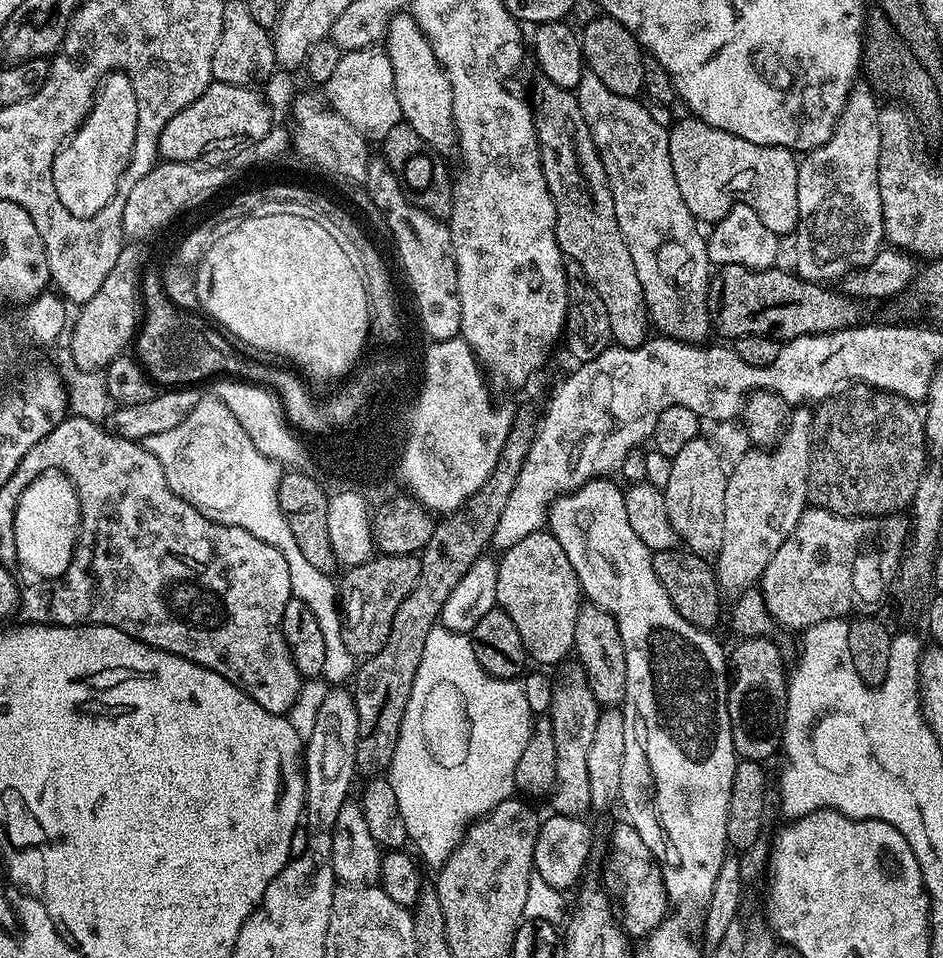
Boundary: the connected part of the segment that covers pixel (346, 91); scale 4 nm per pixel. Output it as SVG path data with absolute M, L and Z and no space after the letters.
M380 46L343 53L334 74L322 85L322 96L329 108L342 114L369 142L383 142L386 134L402 122L398 94L394 90L394 70L388 53Z

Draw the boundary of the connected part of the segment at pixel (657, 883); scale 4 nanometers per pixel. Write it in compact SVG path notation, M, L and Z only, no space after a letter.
M621 822L612 832L612 876L620 883L618 912L624 931L632 938L648 936L669 915L670 905L664 895L660 863L654 858L650 846L642 842L642 834L627 822Z

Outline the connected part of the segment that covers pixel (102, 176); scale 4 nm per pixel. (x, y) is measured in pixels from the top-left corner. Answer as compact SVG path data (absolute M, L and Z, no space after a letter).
M126 72L107 73L97 87L93 104L83 123L56 152L51 178L59 201L76 218L90 218L114 200L118 178L132 157L137 133L138 102Z

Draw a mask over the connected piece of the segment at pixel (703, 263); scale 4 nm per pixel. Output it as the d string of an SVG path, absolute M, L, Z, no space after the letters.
M585 71L574 95L608 175L618 230L622 230L626 250L634 258L651 327L655 331L657 328L661 337L686 344L707 341L708 328L710 332L708 246L705 237L696 233L696 217L690 214L686 202L682 202L682 194L678 194L674 166L670 166L668 128L660 125L639 104L639 99L614 94L593 72Z

